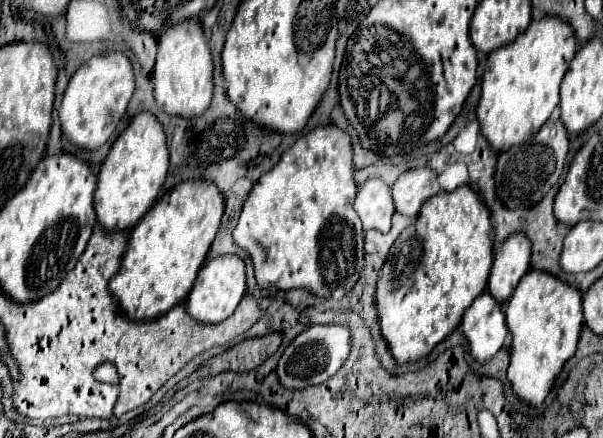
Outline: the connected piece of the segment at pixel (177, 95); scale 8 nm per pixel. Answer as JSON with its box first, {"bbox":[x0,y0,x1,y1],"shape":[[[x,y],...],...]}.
{"bbox":[153,21,213,117],"shape":[[[187,21],[177,29],[169,29],[159,37],[159,53],[153,69],[157,107],[169,115],[201,117],[211,105],[213,97],[213,61],[203,29],[195,21]]]}

